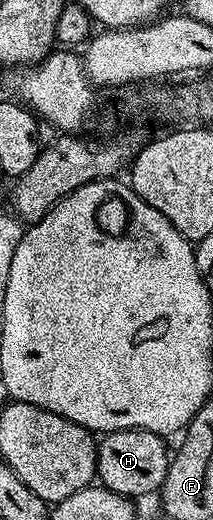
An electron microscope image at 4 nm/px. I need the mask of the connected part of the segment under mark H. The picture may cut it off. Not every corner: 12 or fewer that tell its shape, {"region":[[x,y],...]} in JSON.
{"region":[[150,431],[97,443],[100,486],[130,497],[160,492],[171,458]]}

